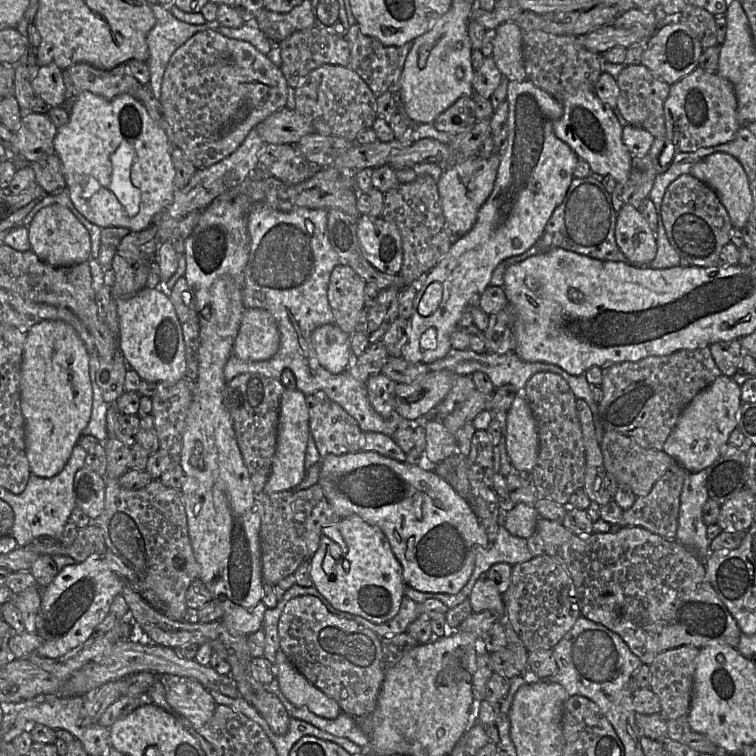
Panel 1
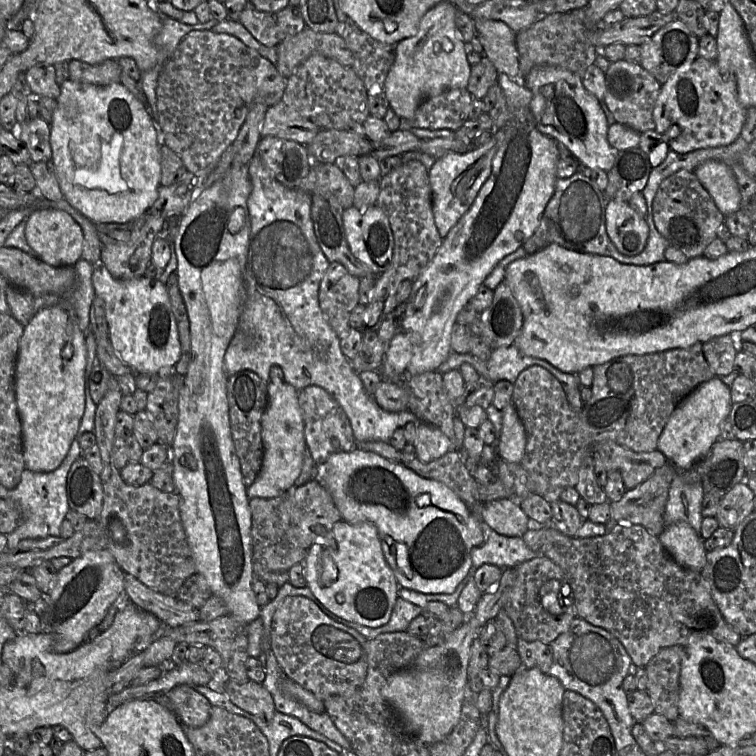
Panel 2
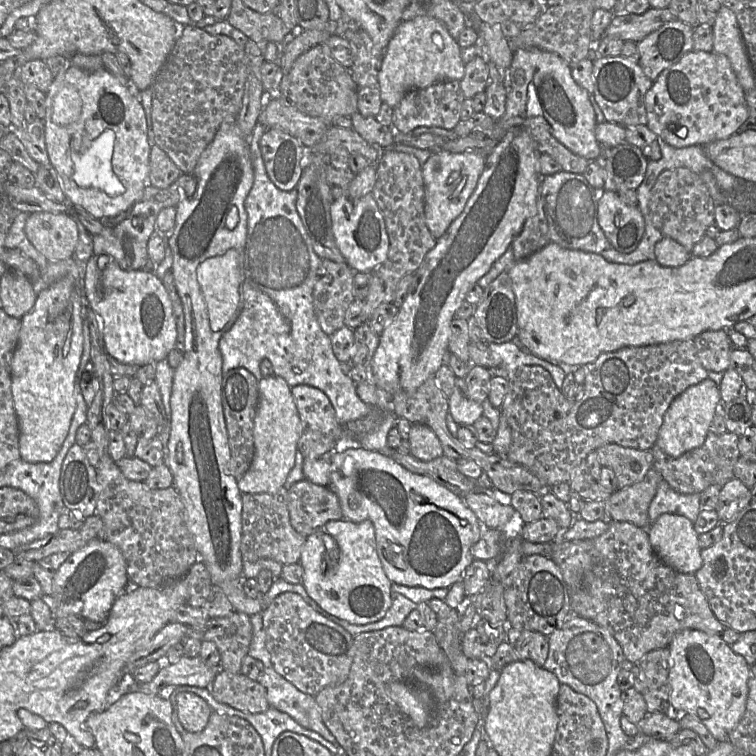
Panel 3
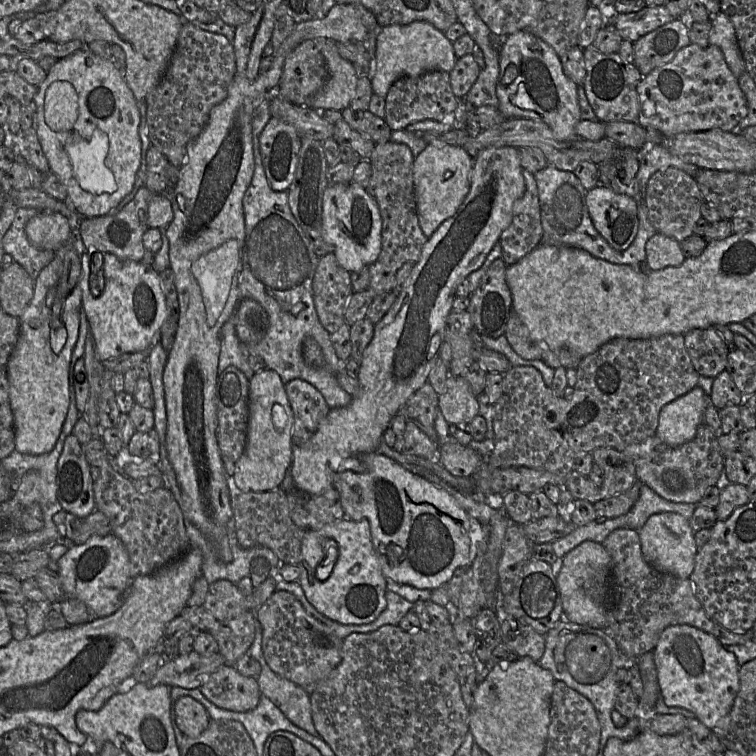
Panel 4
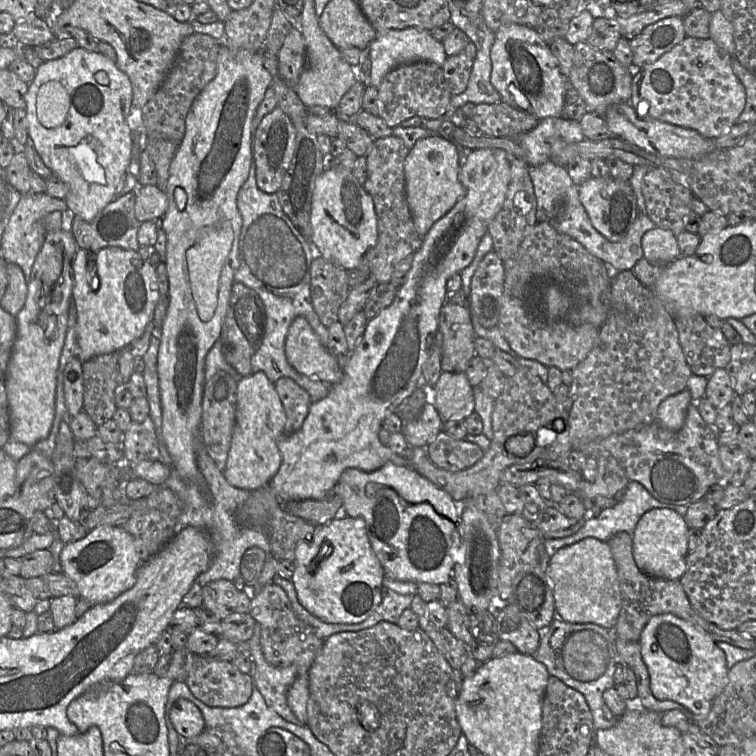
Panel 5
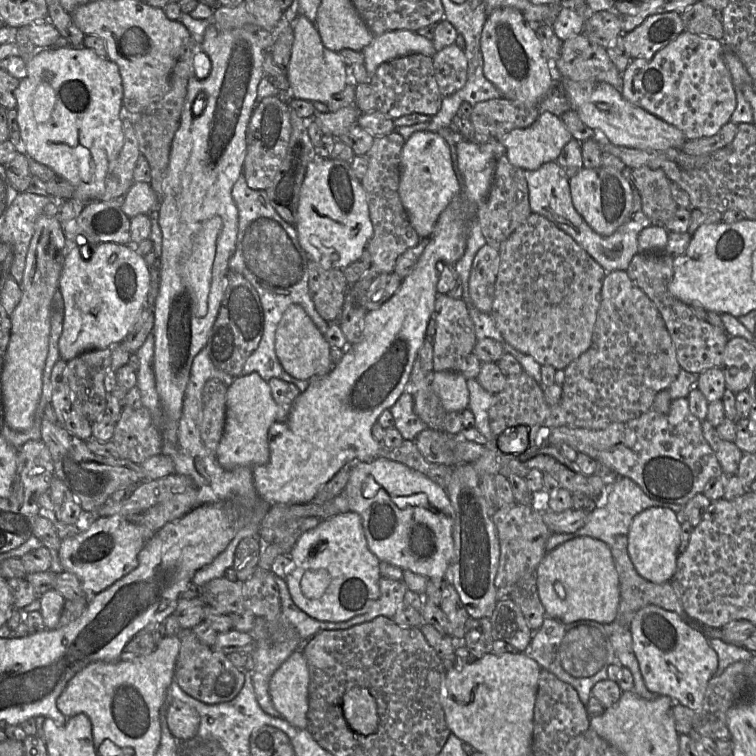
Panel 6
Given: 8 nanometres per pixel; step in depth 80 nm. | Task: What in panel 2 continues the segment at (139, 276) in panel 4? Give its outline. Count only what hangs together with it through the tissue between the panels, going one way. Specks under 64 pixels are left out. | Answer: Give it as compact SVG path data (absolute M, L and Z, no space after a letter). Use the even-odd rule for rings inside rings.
M94 265L92 283L96 296L104 300L109 339L120 358L135 373L152 375L172 373L173 367L181 357L181 346L177 321L165 284L157 279L146 277L129 280L116 279L105 266L96 267L96 265Z

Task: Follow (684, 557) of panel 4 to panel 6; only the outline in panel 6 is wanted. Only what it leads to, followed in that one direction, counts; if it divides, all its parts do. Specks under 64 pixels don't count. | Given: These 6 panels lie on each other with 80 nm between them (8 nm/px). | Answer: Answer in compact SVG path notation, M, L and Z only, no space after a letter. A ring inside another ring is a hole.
M657 507L642 511L634 517L627 538L628 553L639 575L653 583L670 582L676 571L681 540L681 523L676 513Z

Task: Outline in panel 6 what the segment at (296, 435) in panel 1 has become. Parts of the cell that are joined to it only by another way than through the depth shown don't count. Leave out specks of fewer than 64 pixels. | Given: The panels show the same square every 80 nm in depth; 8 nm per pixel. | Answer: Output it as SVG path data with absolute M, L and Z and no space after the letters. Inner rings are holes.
M258 373L235 378L227 389L224 431L215 453L219 464L227 470L267 464L270 459L268 431L276 422L276 415L277 404L267 381Z

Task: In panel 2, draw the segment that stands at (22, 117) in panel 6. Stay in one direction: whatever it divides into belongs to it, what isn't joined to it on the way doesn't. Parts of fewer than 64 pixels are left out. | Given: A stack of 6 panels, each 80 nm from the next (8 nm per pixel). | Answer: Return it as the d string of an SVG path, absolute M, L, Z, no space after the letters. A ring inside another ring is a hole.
M68 79L60 85L60 96L57 99L57 107L53 113L50 123L50 145L52 150L51 160L54 163L57 177L63 197L84 217L94 224L102 223L131 223L141 216L158 198L161 180L161 154L157 142L157 131L154 127L151 116L146 110L146 104L137 100L131 92L120 83L113 83L108 86L96 86L85 84Z

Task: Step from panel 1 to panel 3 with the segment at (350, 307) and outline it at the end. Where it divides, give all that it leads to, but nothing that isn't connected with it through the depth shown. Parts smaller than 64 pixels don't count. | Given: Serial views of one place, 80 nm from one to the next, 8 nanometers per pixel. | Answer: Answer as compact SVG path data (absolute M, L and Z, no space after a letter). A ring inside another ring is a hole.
M323 259L313 290L315 314L322 330L329 336L342 328L354 295L353 271L347 264Z

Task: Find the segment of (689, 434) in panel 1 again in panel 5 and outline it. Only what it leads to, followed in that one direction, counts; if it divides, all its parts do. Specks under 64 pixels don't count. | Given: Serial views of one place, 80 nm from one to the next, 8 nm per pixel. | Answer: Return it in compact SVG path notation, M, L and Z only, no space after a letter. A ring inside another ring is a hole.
M687 389L667 397L658 406L656 423L670 431L680 430L691 403L691 395Z

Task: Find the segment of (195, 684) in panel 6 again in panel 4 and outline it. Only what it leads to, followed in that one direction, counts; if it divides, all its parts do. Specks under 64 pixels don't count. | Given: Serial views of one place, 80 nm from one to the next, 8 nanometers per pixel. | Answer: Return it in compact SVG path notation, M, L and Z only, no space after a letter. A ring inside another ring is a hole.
M227 664L213 672L199 689L216 706L237 712L255 709L261 697L255 677L243 676Z

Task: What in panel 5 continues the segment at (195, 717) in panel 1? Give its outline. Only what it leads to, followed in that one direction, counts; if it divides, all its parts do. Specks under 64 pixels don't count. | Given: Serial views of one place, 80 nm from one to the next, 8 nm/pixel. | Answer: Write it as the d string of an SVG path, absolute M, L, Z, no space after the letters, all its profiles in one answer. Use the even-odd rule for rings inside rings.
M187 699L176 700L169 716L177 733L185 738L198 736L206 729L202 712Z

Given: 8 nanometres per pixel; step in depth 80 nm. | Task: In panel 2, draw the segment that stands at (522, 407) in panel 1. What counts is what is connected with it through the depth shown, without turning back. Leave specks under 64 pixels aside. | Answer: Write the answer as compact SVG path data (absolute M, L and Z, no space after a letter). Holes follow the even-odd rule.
M512 402L508 403L501 413L502 431L498 444L498 458L520 464L527 442L524 425Z

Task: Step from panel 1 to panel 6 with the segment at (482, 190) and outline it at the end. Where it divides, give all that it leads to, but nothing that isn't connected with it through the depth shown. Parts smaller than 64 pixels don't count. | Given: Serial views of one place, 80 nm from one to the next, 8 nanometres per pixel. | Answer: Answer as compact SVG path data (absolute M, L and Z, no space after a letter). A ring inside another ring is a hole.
M434 131L414 132L404 143L400 160L399 196L409 221L421 239L429 239L441 213L460 192L450 147Z

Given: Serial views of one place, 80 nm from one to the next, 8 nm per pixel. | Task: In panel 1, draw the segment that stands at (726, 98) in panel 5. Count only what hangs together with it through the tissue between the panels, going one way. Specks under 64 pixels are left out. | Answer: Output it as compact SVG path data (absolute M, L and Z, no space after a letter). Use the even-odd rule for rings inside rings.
M698 66L692 73L670 86L664 104L667 139L679 152L694 152L734 140L741 124L738 101L730 81L718 73L708 73Z

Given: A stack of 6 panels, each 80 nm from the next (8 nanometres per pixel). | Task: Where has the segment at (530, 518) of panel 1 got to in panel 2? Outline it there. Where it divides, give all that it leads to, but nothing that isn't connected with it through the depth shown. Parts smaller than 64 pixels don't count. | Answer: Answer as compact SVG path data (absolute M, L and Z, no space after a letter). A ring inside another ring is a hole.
M496 499L485 502L481 519L492 530L509 537L522 537L532 526L518 503L519 499Z

